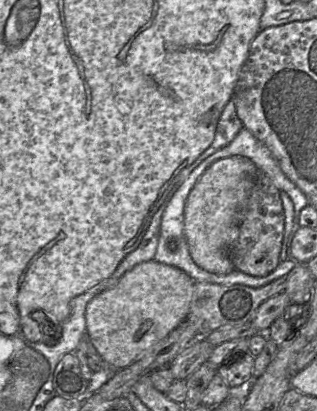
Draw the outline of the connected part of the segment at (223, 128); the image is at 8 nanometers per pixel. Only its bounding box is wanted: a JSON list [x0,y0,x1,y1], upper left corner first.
[190,99,243,167]

